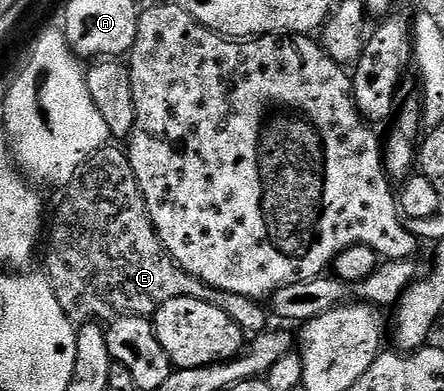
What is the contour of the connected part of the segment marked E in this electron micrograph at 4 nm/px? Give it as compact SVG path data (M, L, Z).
M108 142L78 167L78 176L81 179L77 181L78 192L70 196L70 208L66 204L60 205L54 212L54 221L51 224L49 221L48 224L48 239L44 244L44 275L49 281L56 281L57 287L61 289L58 292L58 301L64 314L75 322L109 322L120 316L150 318L160 306L164 306L164 302L172 302L172 298L180 293L184 298L196 298L200 302L208 302L224 310L224 314L228 314L228 318L232 318L232 322L236 322L242 327L243 333L251 337L267 331L268 308L263 301L208 286L200 282L200 278L192 278L192 274L184 272L166 253L166 247L160 242L152 226L152 218L148 214L140 182L136 182L136 174L130 165L127 149L117 148L114 144L117 143Z

